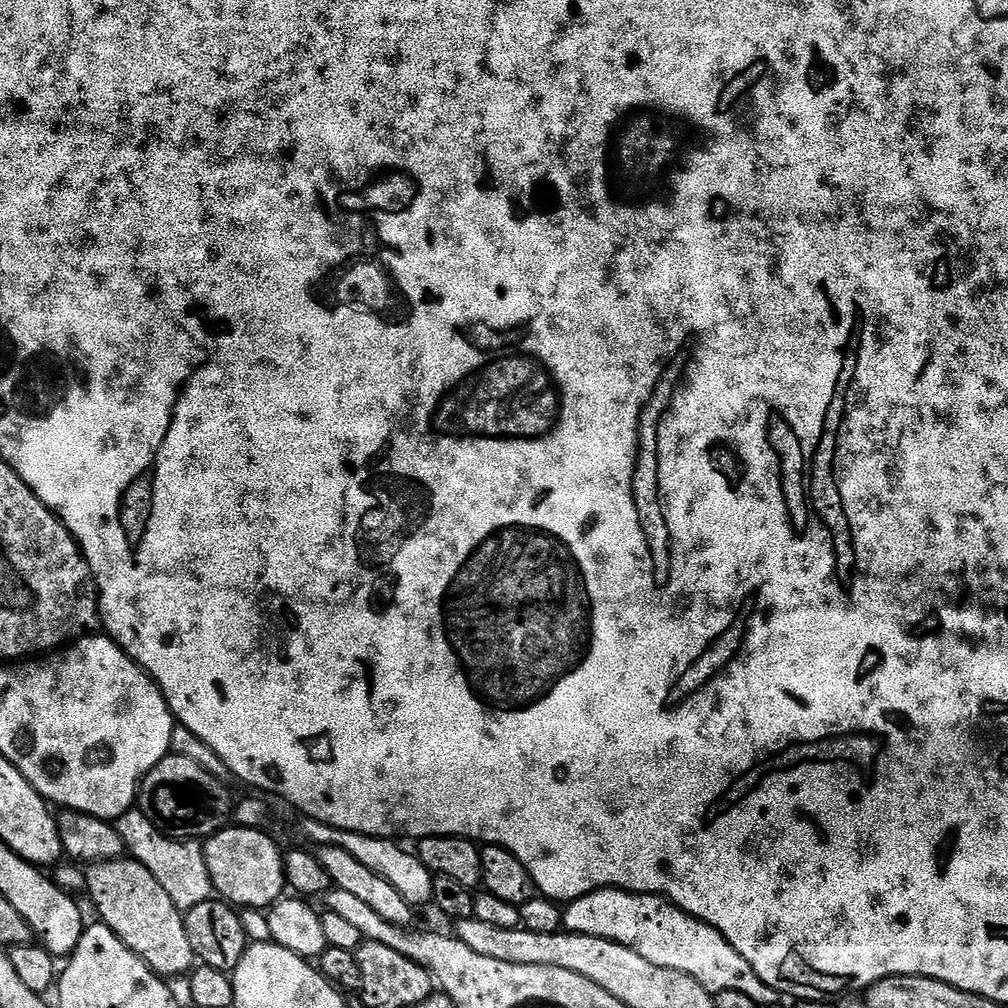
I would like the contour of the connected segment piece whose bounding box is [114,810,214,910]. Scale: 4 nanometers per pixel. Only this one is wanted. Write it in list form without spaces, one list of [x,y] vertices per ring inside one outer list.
[[[133,810],[122,814],[119,820],[115,821],[114,827],[116,832],[122,838],[127,855],[131,859],[137,860],[142,866],[146,866],[150,870],[150,874],[154,874],[154,878],[158,878],[162,890],[166,890],[166,894],[170,894],[170,902],[174,902],[174,906],[181,910],[187,910],[198,906],[198,902],[206,902],[213,895],[212,879],[206,870],[206,858],[204,857],[204,849],[195,840],[173,840],[171,836],[164,835],[153,826],[150,818],[143,816],[139,810]]]

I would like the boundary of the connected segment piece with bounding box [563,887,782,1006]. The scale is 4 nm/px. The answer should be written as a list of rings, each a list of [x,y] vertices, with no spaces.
[[[599,888],[596,892],[571,901],[563,909],[564,928],[583,936],[609,940],[642,954],[654,966],[690,974],[710,993],[738,990],[754,998],[757,1006],[781,1003],[782,997],[754,974],[750,962],[706,922],[686,914],[663,896],[645,896],[643,892],[623,892],[620,888]]]

